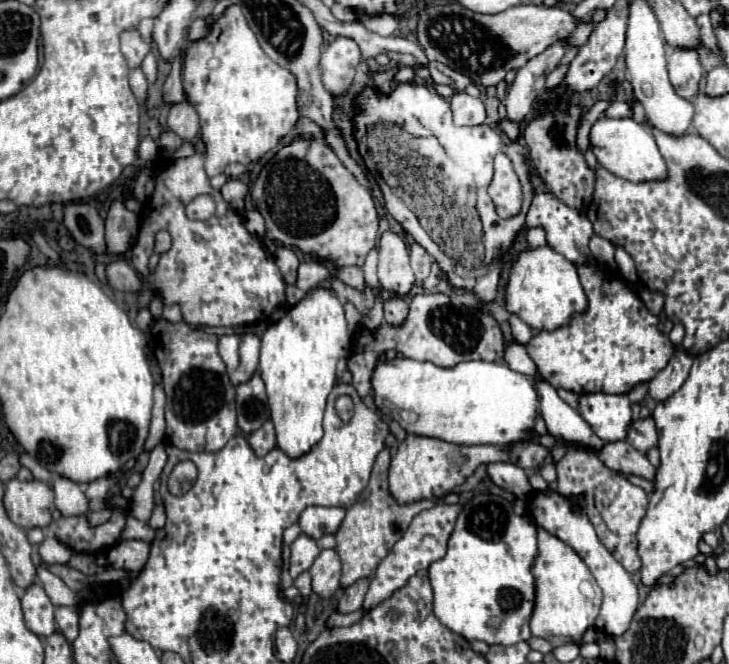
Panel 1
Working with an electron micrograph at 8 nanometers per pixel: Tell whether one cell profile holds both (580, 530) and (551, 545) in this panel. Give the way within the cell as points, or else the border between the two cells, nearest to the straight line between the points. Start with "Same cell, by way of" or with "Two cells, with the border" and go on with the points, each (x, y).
Two cells, with the border (536, 527), (544, 528), (553, 536), (557, 536), (557, 538), (567, 542), (585, 561), (603, 593), (600, 610)

